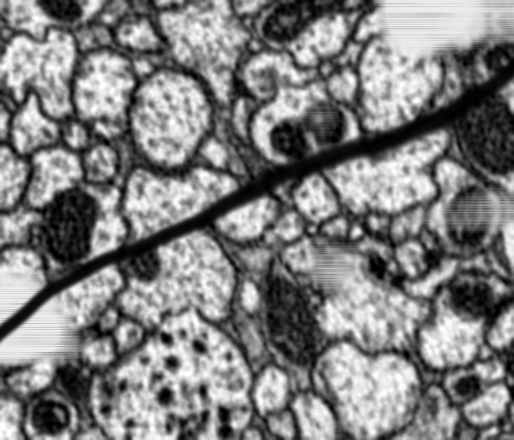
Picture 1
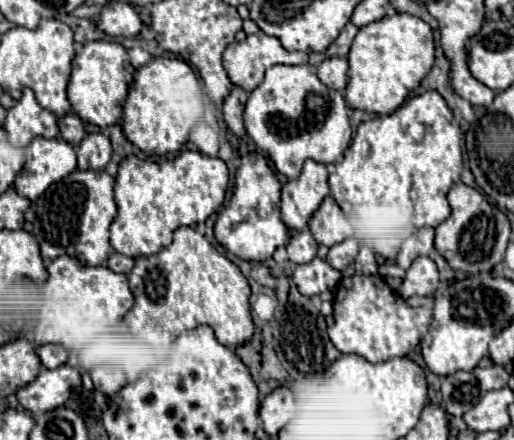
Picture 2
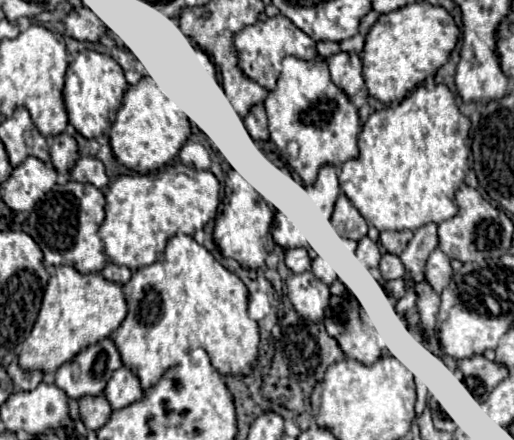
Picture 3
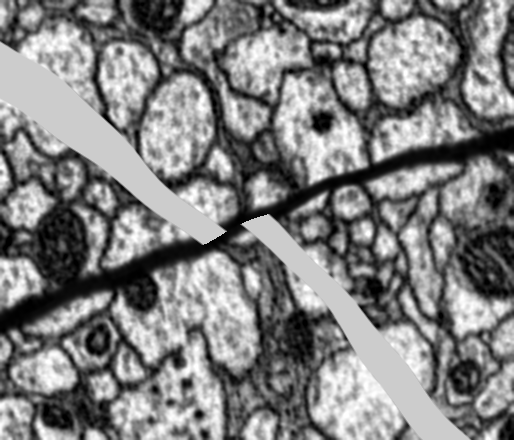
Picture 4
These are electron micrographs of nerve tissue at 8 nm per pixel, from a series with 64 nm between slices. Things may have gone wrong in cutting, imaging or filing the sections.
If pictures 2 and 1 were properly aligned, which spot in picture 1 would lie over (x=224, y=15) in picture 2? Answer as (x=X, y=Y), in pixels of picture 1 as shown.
(x=233, y=30)

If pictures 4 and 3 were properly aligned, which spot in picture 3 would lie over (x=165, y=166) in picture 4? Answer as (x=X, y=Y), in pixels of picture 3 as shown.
(x=141, y=161)

